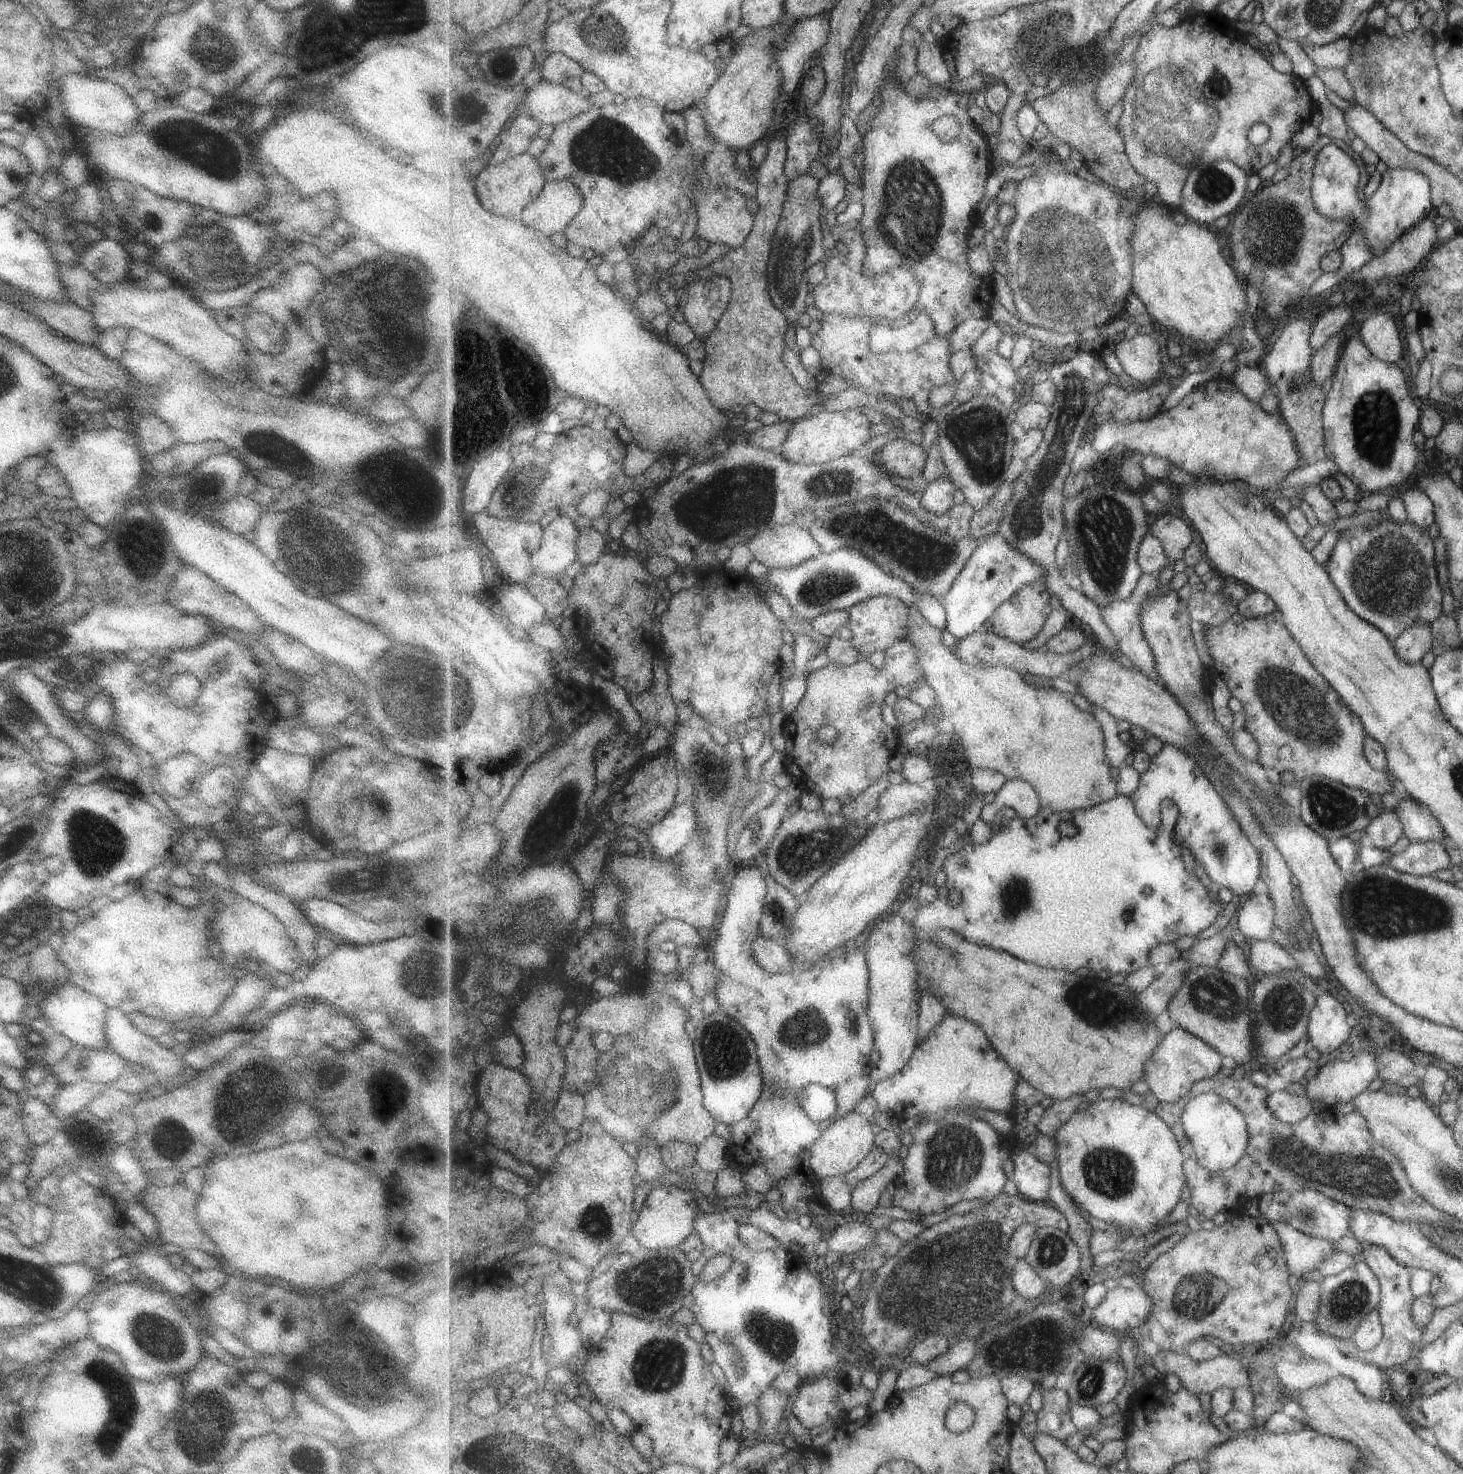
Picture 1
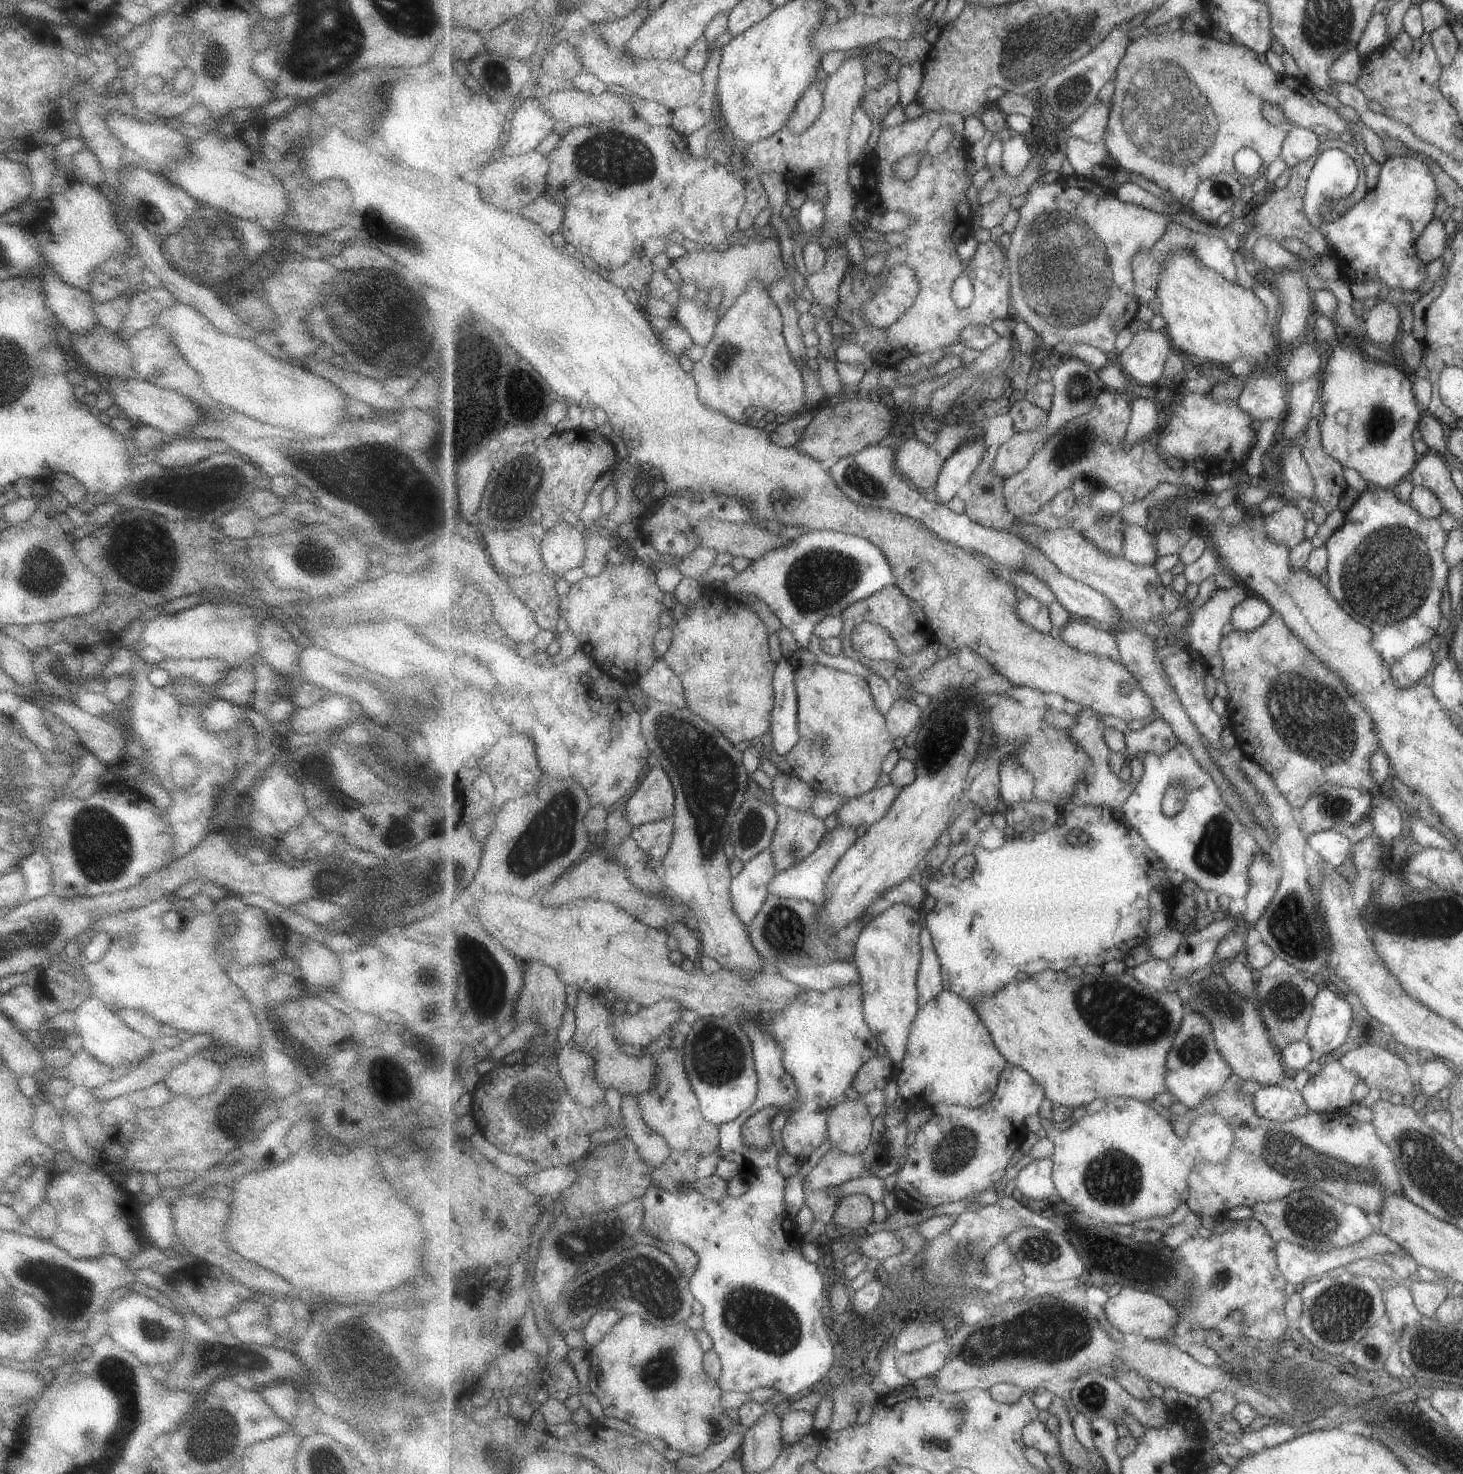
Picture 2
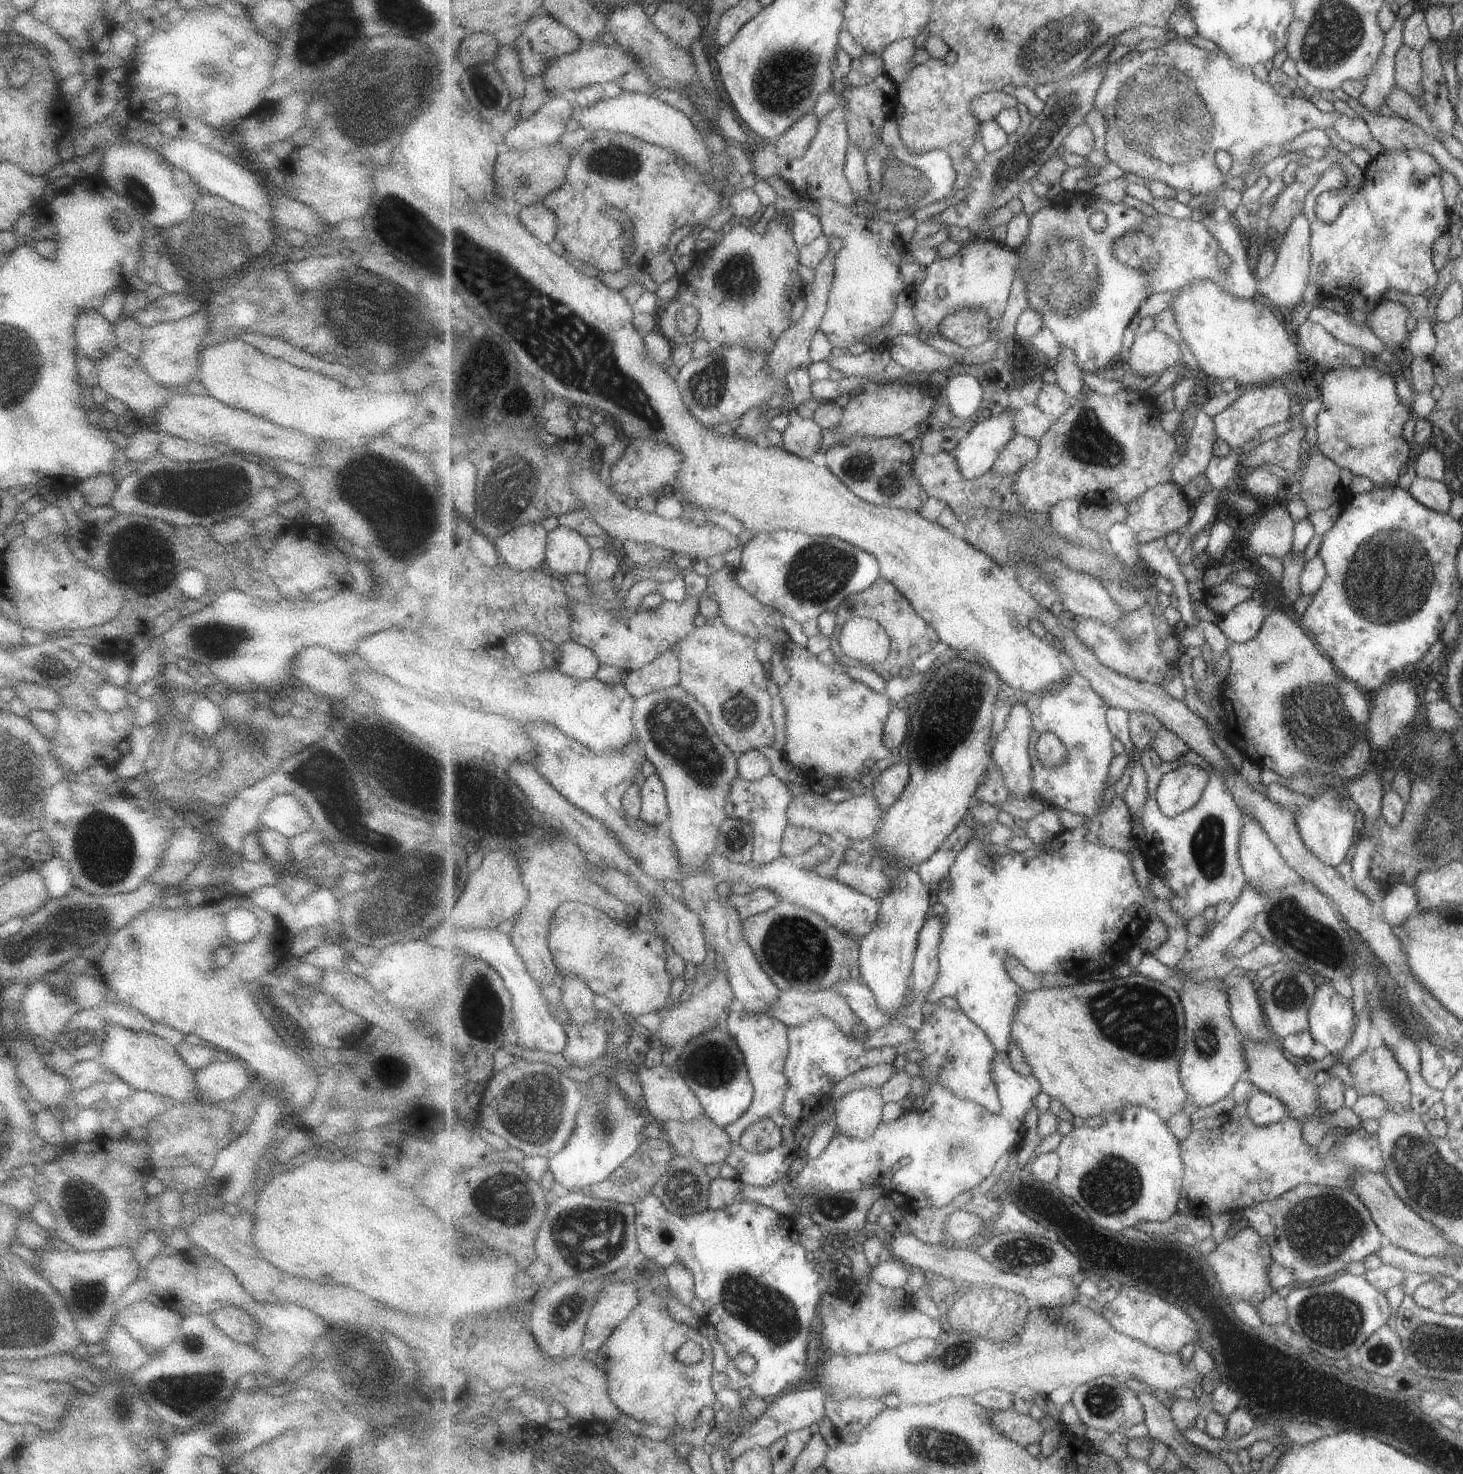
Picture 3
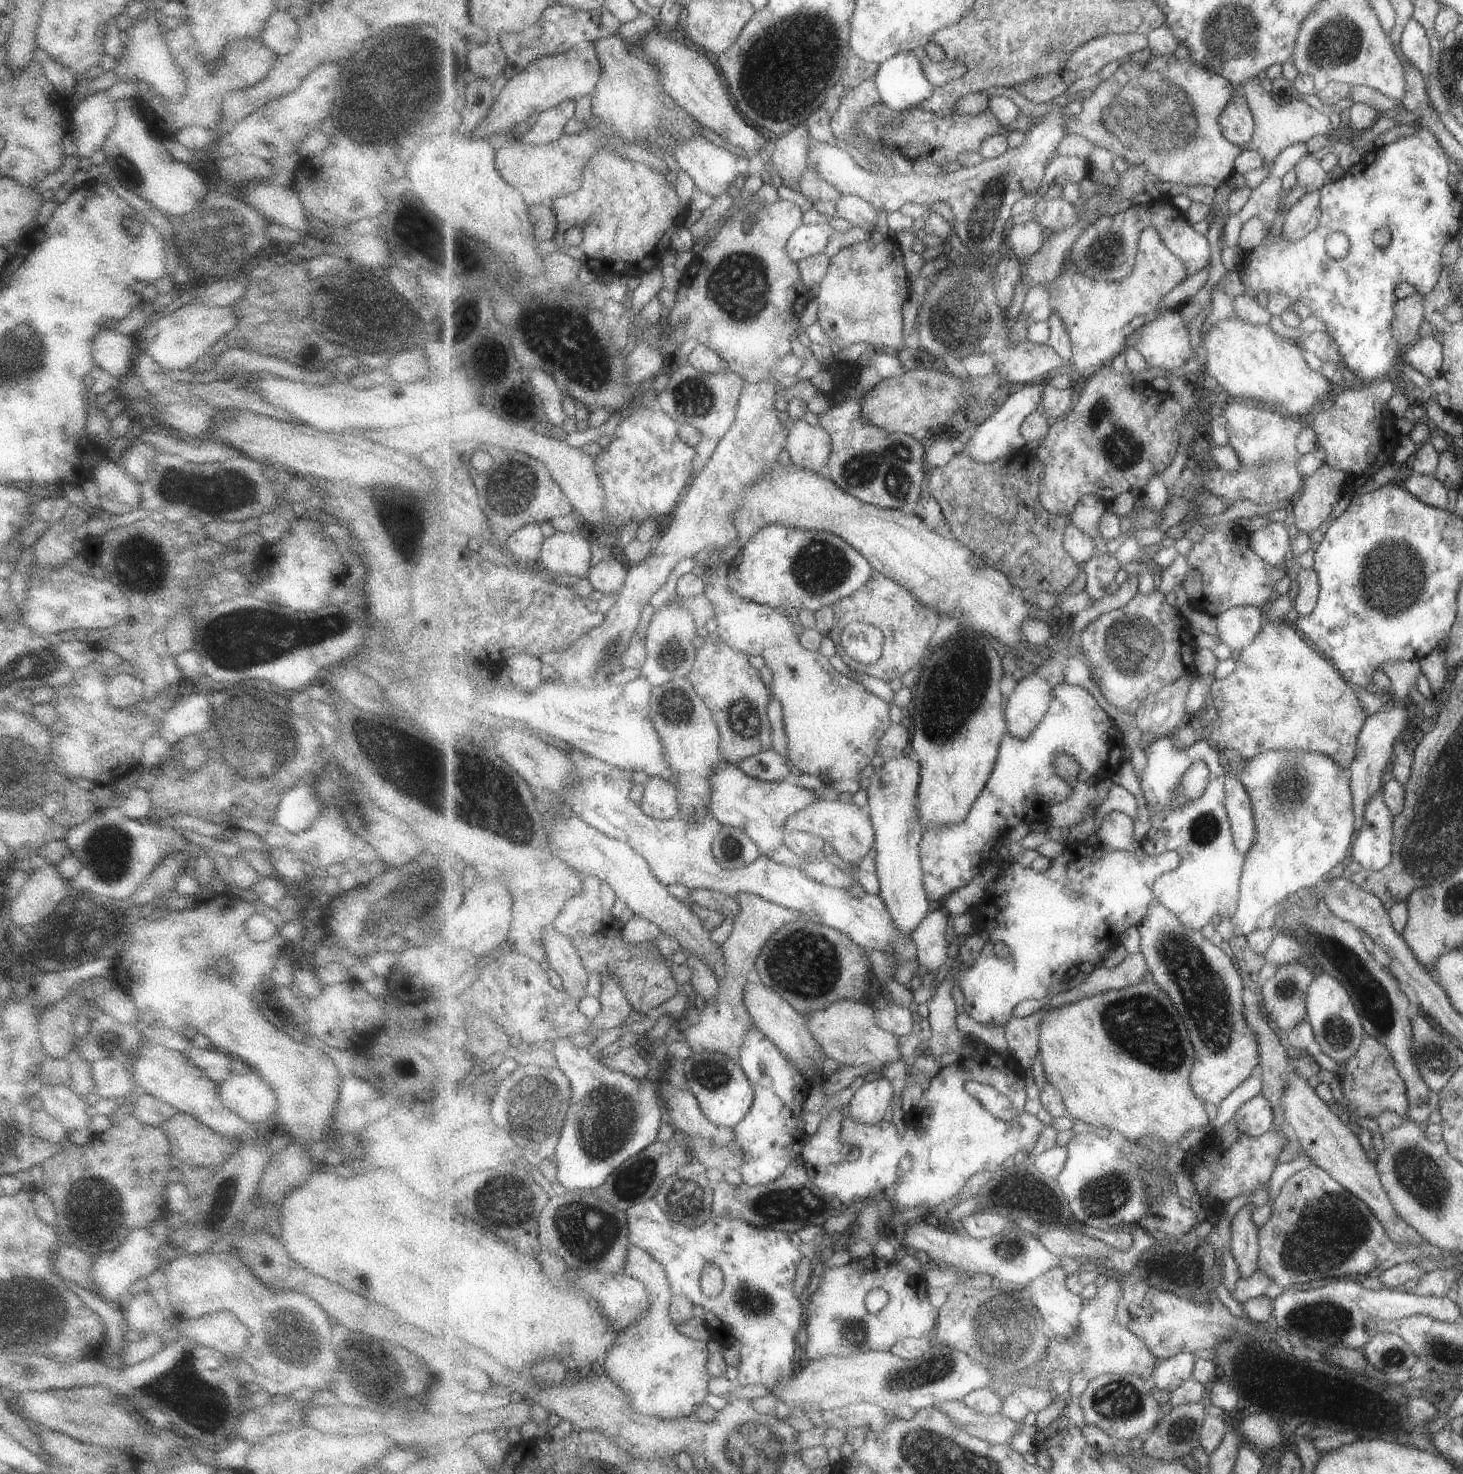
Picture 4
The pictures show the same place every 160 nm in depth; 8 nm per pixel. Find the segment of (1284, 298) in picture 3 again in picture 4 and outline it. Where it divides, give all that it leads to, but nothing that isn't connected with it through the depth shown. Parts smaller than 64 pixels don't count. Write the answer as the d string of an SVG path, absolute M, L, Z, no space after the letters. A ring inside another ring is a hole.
M1320 190L1309 192L1309 194L1305 193L1288 211L1282 239L1289 240L1289 244L1295 244L1315 230L1319 224L1319 218L1321 218L1320 203Z

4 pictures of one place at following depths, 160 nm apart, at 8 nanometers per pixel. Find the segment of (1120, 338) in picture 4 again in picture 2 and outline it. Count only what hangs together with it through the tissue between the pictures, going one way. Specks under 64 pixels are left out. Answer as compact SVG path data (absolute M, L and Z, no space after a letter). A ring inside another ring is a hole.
M1073 174L1070 178L1059 176L1054 183L1050 184L1045 184L1039 180L1033 186L1030 186L1027 193L1026 203L1018 210L1020 212L1020 223L1017 225L1016 230L1010 234L1011 242L1005 250L1010 262L1009 270L1012 284L1011 314L1014 322L1017 320L1025 321L1036 330L1038 335L1028 340L1030 343L1032 342L1034 347L1041 341L1049 347L1057 346L1057 342L1067 342L1071 346L1083 343L1102 350L1109 355L1109 352L1115 351L1115 340L1121 334L1121 330L1125 330L1131 322L1137 319L1136 316L1140 310L1141 304L1134 289L1135 280L1132 260L1140 250L1150 249L1167 232L1169 223L1172 223L1170 214L1165 216L1165 213L1153 212L1141 205L1129 204L1119 200L1115 189L1101 186L1096 180L1079 177L1077 174Z

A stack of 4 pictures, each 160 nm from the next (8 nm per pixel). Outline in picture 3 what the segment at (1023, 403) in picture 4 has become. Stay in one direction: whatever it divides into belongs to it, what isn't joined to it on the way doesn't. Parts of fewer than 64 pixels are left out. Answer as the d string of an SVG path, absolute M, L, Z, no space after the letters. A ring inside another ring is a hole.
M1011 405L997 416L984 419L960 440L955 455L961 474L966 479L976 479L992 470L1005 445L1018 433L1016 414L1019 409L1020 407Z

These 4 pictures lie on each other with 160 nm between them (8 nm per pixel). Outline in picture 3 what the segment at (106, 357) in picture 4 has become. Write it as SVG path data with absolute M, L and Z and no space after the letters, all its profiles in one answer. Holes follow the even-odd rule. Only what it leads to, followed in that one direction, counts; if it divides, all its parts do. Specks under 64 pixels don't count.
M85 309L76 318L76 350L92 361L99 361L118 348L116 334L99 311Z

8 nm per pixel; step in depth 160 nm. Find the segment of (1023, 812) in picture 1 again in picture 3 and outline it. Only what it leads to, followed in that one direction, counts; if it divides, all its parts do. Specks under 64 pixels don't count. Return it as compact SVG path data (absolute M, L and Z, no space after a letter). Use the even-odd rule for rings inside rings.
M1026 701L1015 702L992 748L992 760L1004 772L1007 784L1017 799L1023 799L1032 794L1032 760L1029 748L1034 733L1033 713Z

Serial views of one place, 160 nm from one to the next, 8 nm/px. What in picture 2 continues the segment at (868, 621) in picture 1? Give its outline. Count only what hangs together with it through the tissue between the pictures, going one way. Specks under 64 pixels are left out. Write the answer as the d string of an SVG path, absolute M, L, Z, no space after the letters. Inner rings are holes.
M897 586L885 587L881 591L877 591L875 595L868 596L867 599L863 599L853 603L852 607L847 607L845 612L841 613L844 618L844 631L838 636L843 643L842 656L853 660L859 661L861 664L869 667L873 674L885 677L886 679L895 674L897 663L892 664L886 661L874 661L866 656L860 655L851 644L851 635L854 628L859 626L859 623L867 622L882 626L883 629L889 629L891 636L899 648L899 652L903 656L918 653L925 647L928 642L935 642L935 634L932 631L931 621L927 618L925 611L918 602L915 602L912 598L909 598L903 591Z

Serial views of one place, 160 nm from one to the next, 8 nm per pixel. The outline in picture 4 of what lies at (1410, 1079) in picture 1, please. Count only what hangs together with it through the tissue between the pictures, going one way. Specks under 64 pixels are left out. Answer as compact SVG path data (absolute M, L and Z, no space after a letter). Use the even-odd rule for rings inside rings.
M1366 1036L1364 1043L1344 1062L1341 1085L1347 1105L1345 1110L1354 1118L1373 1117L1379 1112L1393 1112L1405 1118L1408 1113L1407 1086L1396 1069L1392 1056L1375 1037Z

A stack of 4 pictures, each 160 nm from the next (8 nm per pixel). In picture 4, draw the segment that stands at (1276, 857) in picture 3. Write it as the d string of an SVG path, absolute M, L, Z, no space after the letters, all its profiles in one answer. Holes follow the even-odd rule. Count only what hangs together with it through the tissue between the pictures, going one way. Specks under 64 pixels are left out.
M1229 770L1226 777L1228 792L1228 816L1233 828L1234 844L1241 856L1247 858L1249 850L1255 848L1257 838L1257 824L1255 823L1255 810L1249 798L1247 786L1239 778L1239 774Z

